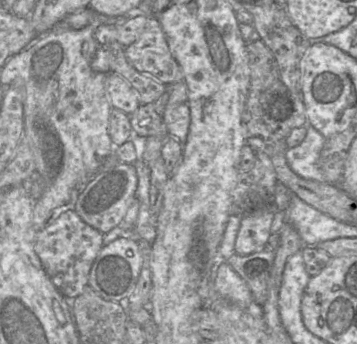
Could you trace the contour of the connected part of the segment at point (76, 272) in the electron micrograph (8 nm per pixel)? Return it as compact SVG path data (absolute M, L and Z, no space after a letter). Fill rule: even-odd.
M73 208L62 210L49 225L36 234L34 250L54 286L67 299L75 299L89 285L91 267L104 246L103 235L85 223Z

